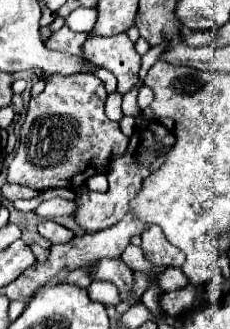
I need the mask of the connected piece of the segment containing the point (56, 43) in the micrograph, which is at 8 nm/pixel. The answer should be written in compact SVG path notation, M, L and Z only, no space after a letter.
M63 25L59 31L51 33L51 37L49 37L49 41L45 45L49 49L53 49L53 51L63 51L67 55L85 57L83 55L83 43L85 43L87 37L89 37L89 33L75 33L69 27Z

